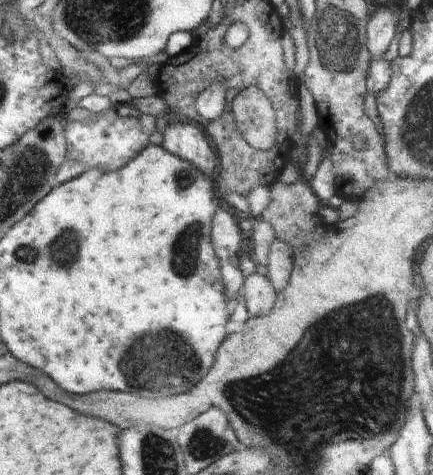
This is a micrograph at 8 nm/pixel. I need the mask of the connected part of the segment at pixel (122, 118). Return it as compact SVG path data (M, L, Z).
M117 104L106 110L104 115L92 115L85 121L68 120L65 133L67 157L112 172L127 165L141 150L149 145L149 137L156 131L155 117L144 115L134 105Z

